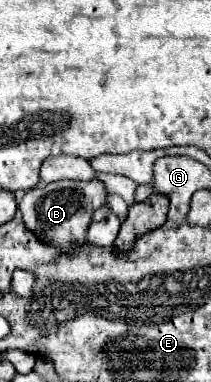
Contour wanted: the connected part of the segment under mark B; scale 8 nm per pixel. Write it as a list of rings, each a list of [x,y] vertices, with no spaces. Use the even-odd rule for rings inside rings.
[[[98,179],[92,181],[54,181],[30,189],[20,201],[18,209],[22,213],[24,225],[34,231],[42,241],[64,247],[70,251],[72,243],[86,243],[86,227],[90,225],[92,211],[100,209],[106,203],[104,183]]]

